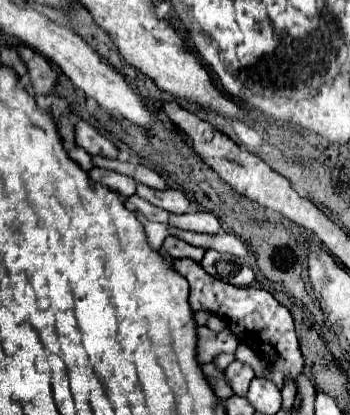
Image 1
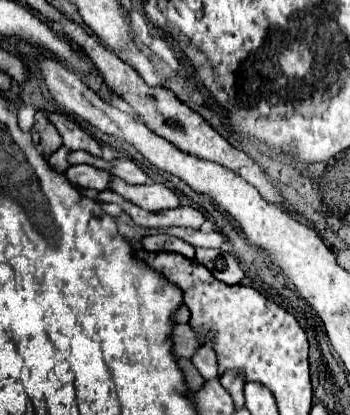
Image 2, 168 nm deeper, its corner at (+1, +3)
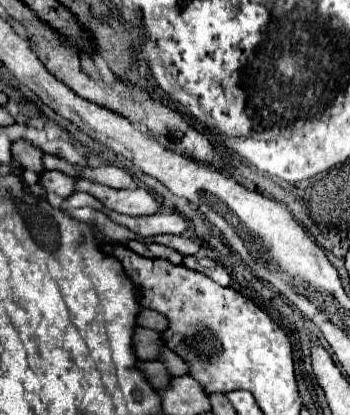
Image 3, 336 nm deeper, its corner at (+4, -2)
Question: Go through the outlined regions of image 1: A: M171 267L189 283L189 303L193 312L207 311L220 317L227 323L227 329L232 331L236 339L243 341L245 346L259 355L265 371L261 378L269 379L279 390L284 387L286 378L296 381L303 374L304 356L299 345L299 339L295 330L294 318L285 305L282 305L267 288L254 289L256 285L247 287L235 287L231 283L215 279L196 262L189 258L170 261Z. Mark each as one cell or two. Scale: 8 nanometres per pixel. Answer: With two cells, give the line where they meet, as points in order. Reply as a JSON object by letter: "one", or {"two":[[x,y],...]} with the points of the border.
{"A":"one"}

